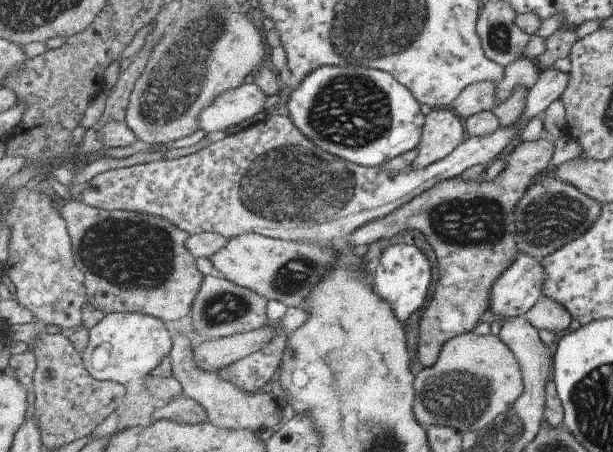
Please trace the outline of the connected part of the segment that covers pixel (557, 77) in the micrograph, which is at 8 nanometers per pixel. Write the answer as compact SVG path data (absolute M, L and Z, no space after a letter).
M555 67L540 72L537 82L528 90L527 107L520 120L520 129L523 130L534 118L539 120L542 117L546 108L560 98L569 83L569 78L570 73L562 72Z

